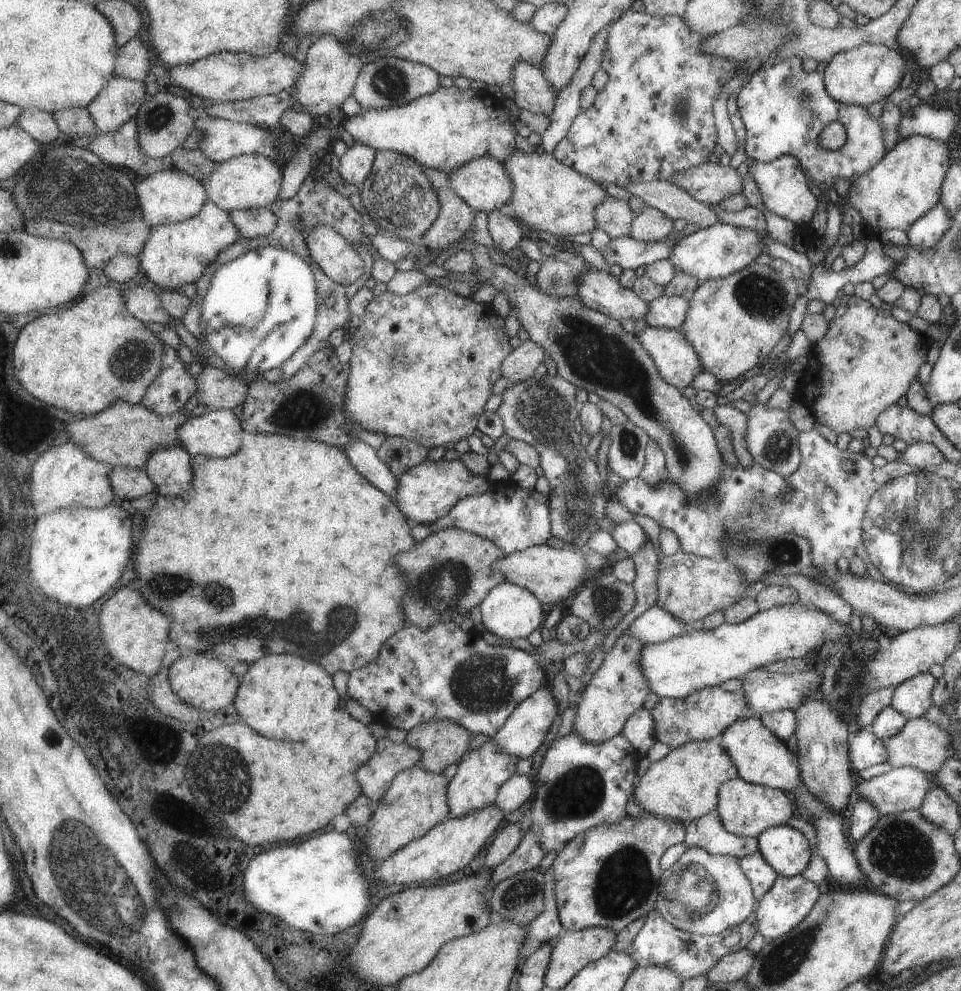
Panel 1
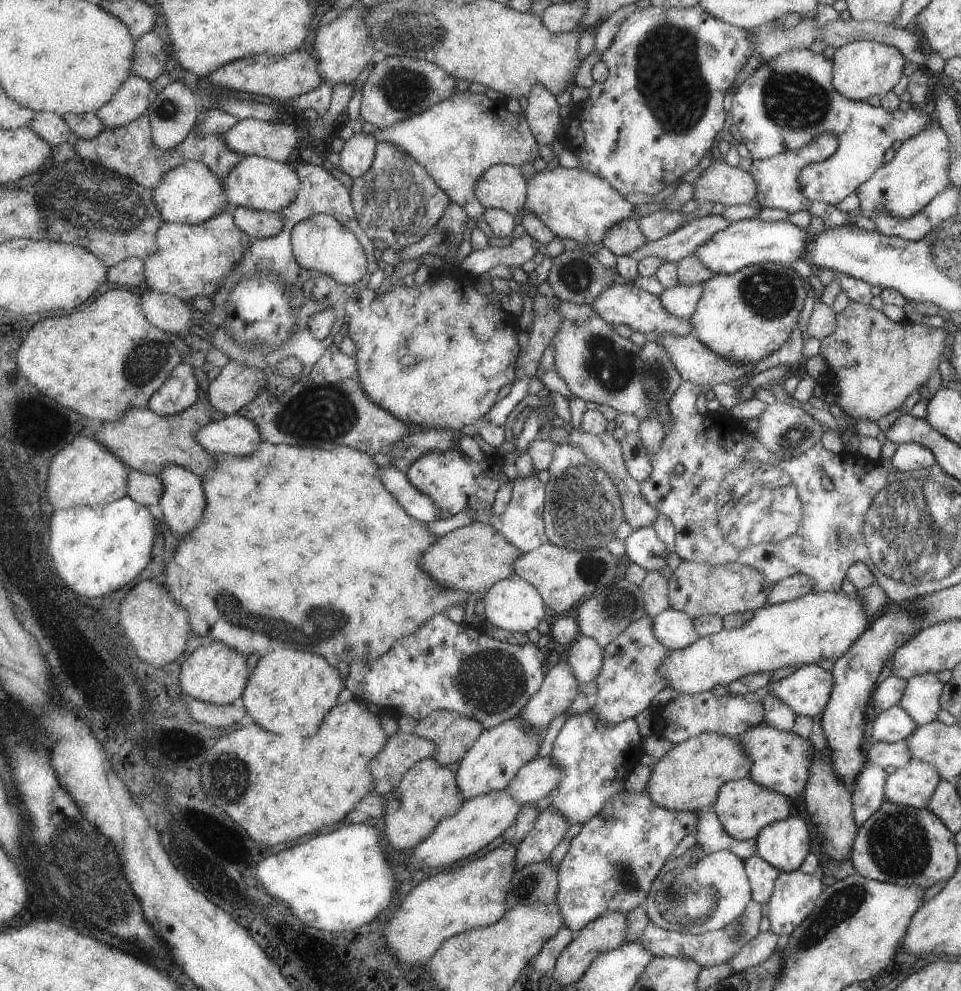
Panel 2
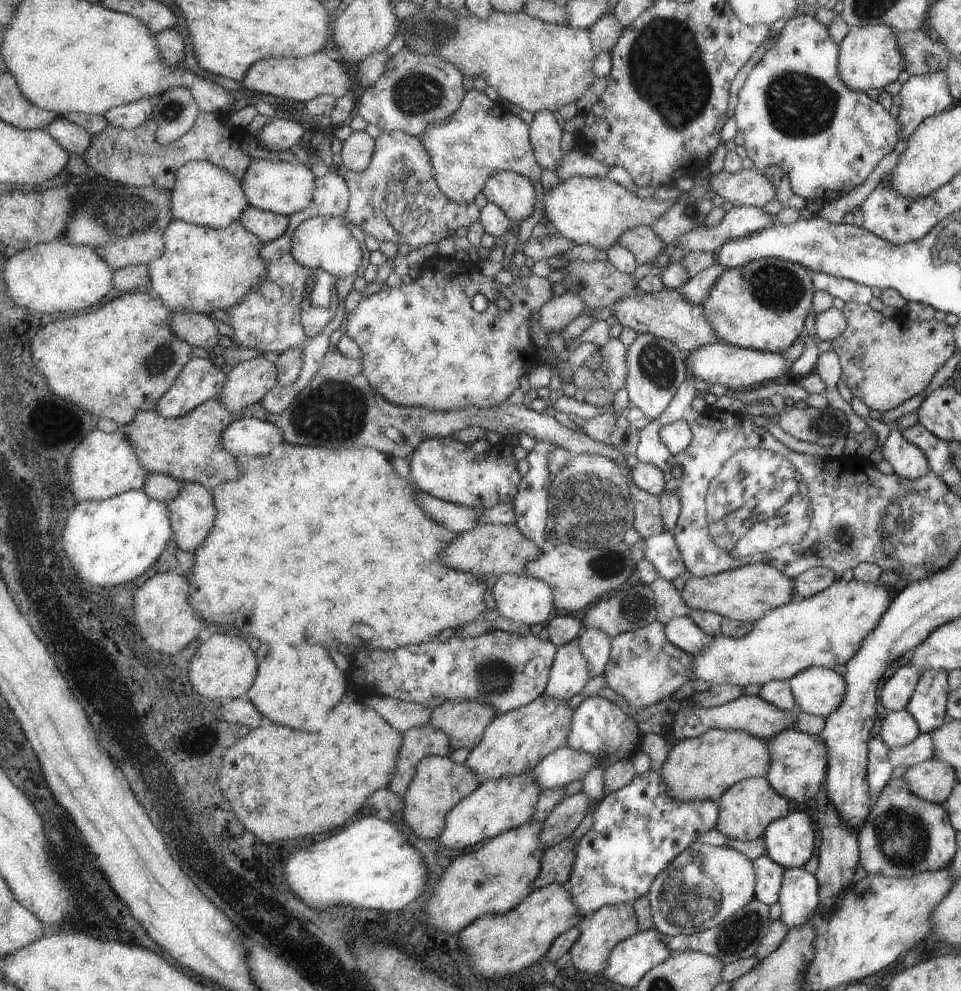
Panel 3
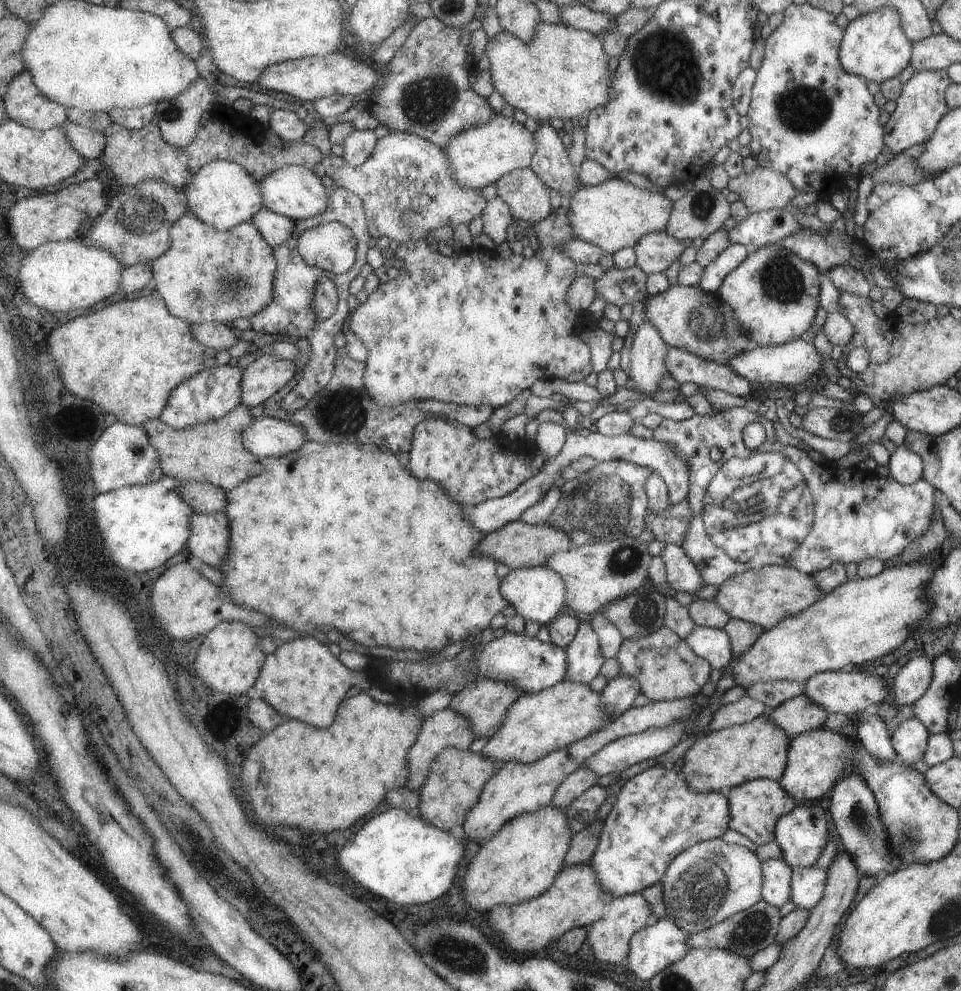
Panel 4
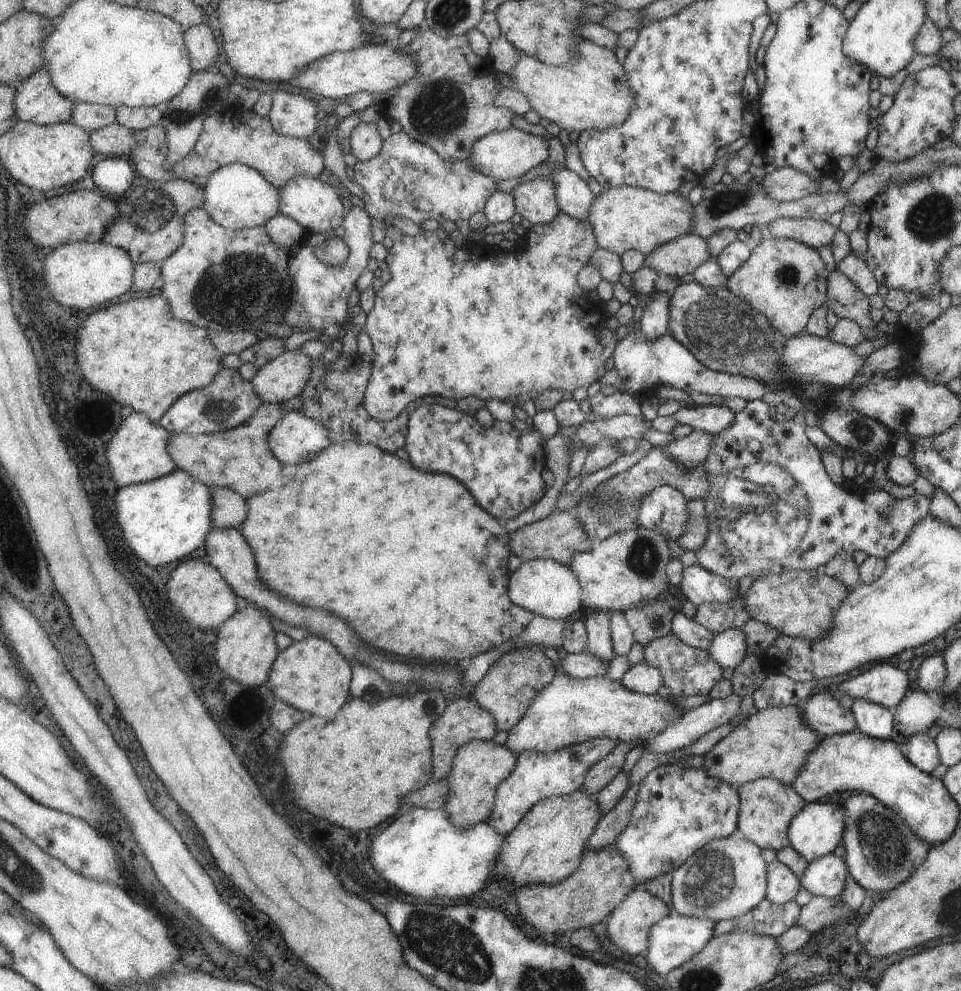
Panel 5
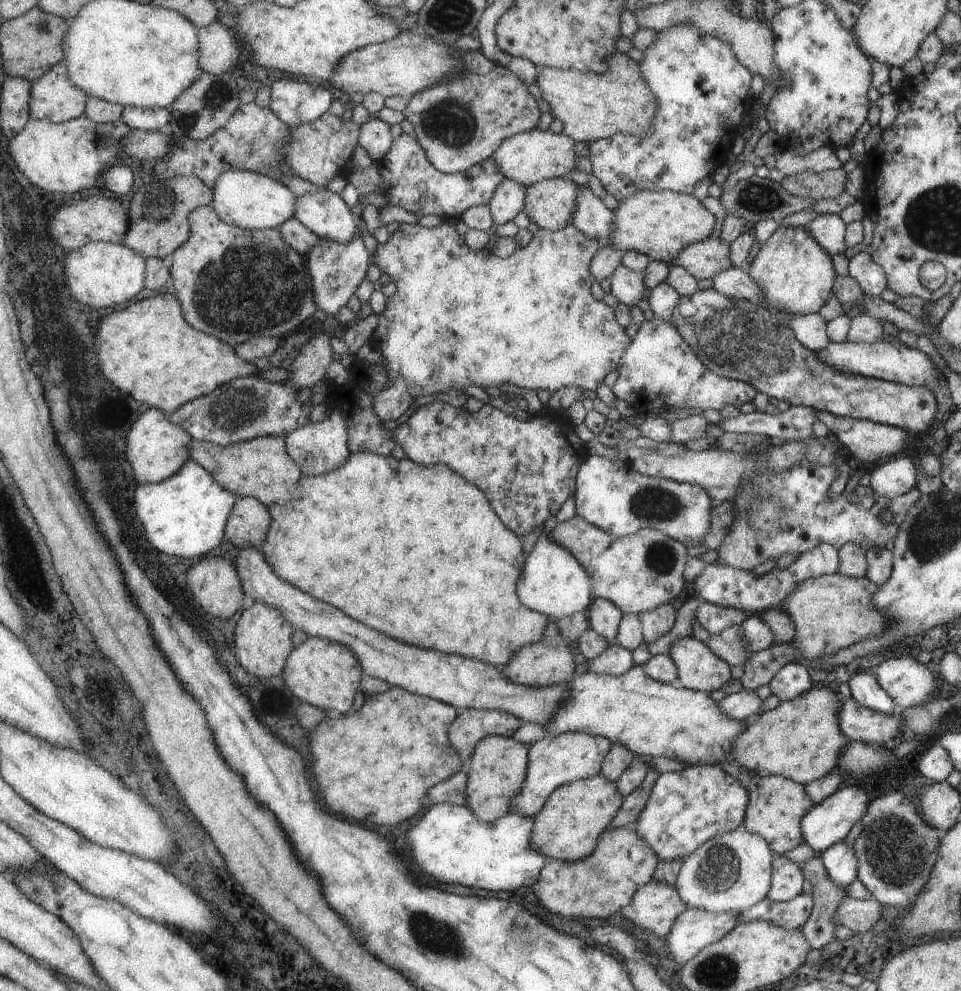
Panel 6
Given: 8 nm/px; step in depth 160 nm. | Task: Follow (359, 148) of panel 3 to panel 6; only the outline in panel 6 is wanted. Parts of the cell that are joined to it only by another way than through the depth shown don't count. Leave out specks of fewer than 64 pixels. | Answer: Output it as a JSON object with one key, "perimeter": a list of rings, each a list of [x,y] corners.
{"perimeter":[[[371,117],[365,124],[361,125],[361,136],[359,144],[373,162],[381,162],[393,147],[393,134],[391,126],[383,120]]]}

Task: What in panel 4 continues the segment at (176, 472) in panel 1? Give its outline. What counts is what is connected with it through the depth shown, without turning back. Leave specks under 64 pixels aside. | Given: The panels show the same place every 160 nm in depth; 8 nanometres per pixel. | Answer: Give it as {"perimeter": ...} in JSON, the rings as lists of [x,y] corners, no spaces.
{"perimeter":[[[225,512],[196,513],[191,518],[191,538],[187,542],[187,550],[194,561],[219,568],[229,554],[229,538],[231,528]]]}

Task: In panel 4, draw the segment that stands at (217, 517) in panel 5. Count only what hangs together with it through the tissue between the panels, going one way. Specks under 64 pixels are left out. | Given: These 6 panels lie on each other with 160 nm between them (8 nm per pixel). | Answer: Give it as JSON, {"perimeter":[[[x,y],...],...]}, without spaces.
{"perimeter":[[[183,480],[177,488],[183,500],[187,500],[187,504],[191,504],[191,508],[198,514],[221,512],[227,508],[227,493],[219,486]]]}

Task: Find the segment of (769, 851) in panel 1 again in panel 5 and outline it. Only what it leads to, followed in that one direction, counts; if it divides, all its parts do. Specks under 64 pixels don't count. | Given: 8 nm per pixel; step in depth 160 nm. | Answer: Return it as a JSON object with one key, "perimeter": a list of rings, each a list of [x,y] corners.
{"perimeter":[[[811,802],[789,824],[788,847],[809,863],[832,853],[843,833],[843,808],[829,802]]]}

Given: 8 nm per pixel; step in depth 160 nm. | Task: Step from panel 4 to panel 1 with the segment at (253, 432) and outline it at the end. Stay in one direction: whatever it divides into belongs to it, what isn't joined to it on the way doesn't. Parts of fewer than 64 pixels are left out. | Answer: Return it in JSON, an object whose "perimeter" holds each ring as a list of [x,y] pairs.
{"perimeter":[[[233,409],[210,411],[180,428],[181,446],[193,455],[228,457],[244,446],[245,430]]]}

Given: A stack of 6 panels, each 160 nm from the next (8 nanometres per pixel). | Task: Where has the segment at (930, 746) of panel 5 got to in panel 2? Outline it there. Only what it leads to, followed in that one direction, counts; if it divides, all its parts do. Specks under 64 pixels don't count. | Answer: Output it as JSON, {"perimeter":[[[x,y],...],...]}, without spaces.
{"perimeter":[[[893,705],[876,716],[868,733],[873,742],[894,743],[907,739],[915,727],[907,712],[899,705]]]}

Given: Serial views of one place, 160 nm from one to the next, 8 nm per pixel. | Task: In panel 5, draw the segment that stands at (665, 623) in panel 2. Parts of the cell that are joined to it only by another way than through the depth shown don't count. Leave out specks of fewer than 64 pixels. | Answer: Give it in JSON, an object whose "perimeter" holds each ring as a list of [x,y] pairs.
{"perimeter":[[[728,629],[724,632],[714,633],[707,652],[723,668],[734,669],[745,658],[743,632],[739,629]]]}

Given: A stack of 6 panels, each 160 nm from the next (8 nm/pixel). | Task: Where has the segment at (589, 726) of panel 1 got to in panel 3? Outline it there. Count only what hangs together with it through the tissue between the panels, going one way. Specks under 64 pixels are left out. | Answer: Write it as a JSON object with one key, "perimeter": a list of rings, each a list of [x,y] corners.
{"perimeter":[[[655,620],[635,631],[615,635],[604,668],[608,694],[615,690],[623,696],[630,712],[670,697],[683,682],[691,681],[690,665],[694,658],[677,648],[666,636],[664,625]]]}

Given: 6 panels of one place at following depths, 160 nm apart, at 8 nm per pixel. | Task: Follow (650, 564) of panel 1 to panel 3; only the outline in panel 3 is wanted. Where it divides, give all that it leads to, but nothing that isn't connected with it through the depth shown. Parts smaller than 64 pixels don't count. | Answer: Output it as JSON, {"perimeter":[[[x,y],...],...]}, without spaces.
{"perimeter":[[[658,576],[650,588],[656,601],[656,620],[662,625],[666,625],[672,618],[688,616],[690,608],[670,582]]]}

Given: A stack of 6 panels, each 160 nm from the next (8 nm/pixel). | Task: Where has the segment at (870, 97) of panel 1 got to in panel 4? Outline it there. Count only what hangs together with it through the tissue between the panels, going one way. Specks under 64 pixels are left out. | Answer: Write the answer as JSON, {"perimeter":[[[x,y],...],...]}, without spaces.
{"perimeter":[[[877,8],[865,16],[857,16],[847,24],[840,44],[839,60],[841,68],[849,74],[861,76],[877,84],[893,78],[908,66],[912,55],[912,44],[904,35],[900,16],[893,8]]]}

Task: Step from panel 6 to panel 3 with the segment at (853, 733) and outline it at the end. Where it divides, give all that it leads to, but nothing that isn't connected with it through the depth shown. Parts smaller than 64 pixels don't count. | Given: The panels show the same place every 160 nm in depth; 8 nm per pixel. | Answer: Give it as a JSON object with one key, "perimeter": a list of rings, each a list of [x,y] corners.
{"perimeter":[[[739,695],[737,698],[725,704],[703,708],[689,703],[688,698],[683,702],[682,709],[674,717],[670,728],[672,735],[681,739],[696,737],[709,729],[725,729],[743,731],[760,739],[769,740],[785,729],[791,729],[796,724],[796,714],[800,710],[795,707],[786,711],[777,708],[776,705],[766,703],[762,698],[756,696]]]}

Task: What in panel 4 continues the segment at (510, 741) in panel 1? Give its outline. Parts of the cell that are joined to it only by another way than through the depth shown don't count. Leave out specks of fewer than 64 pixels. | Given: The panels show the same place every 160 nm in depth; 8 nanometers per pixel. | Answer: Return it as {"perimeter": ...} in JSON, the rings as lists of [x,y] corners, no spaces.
{"perimeter":[[[589,621],[581,622],[575,639],[565,646],[564,681],[588,684],[600,672],[604,660],[597,646],[596,632],[593,632]]]}

